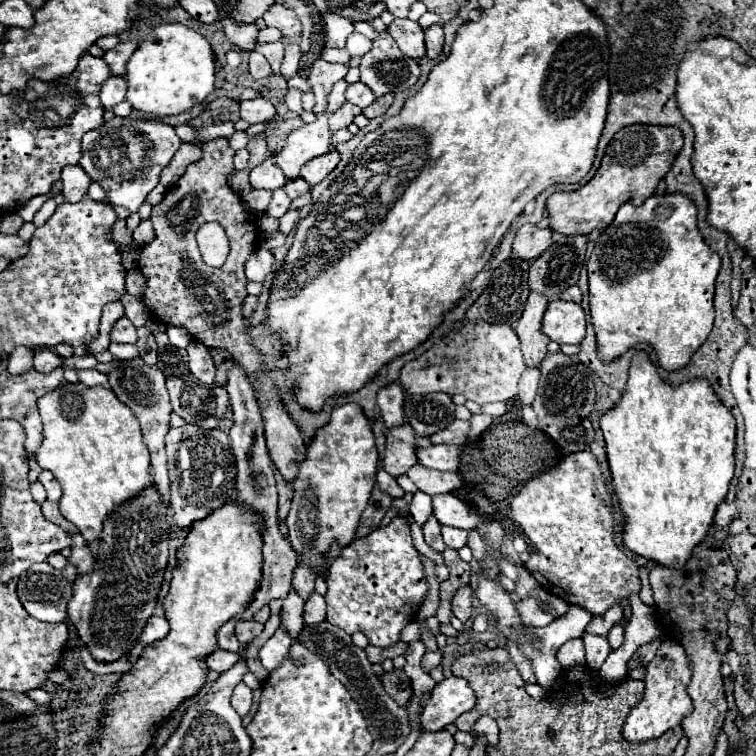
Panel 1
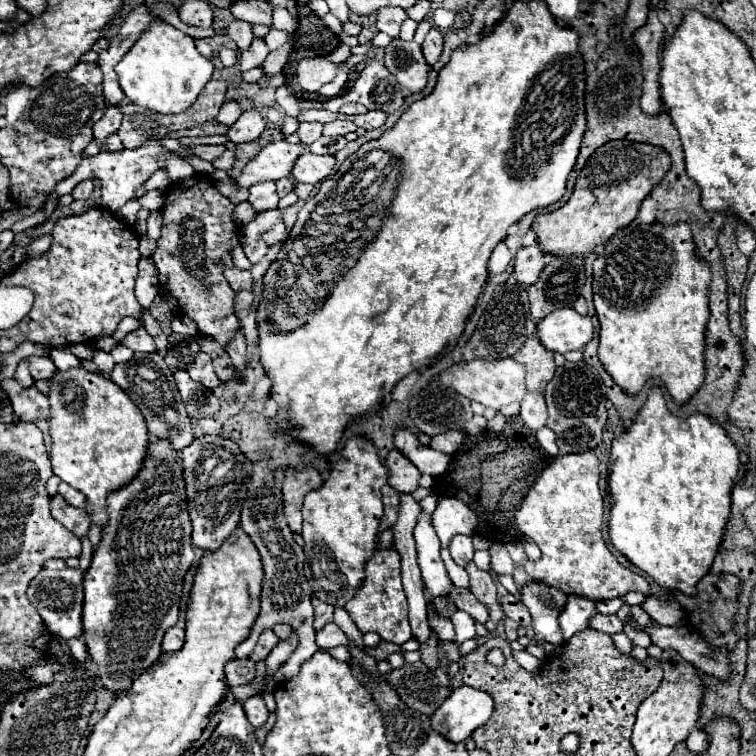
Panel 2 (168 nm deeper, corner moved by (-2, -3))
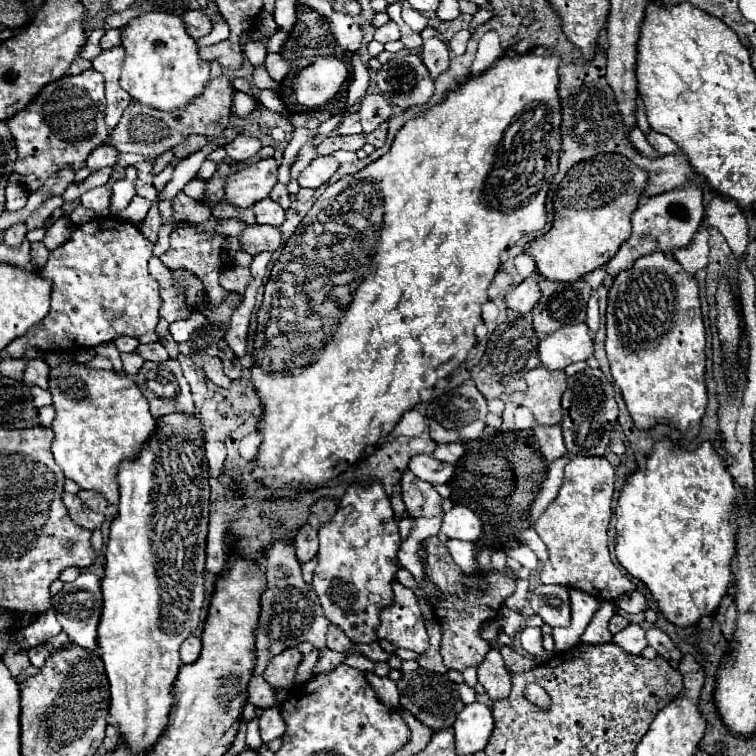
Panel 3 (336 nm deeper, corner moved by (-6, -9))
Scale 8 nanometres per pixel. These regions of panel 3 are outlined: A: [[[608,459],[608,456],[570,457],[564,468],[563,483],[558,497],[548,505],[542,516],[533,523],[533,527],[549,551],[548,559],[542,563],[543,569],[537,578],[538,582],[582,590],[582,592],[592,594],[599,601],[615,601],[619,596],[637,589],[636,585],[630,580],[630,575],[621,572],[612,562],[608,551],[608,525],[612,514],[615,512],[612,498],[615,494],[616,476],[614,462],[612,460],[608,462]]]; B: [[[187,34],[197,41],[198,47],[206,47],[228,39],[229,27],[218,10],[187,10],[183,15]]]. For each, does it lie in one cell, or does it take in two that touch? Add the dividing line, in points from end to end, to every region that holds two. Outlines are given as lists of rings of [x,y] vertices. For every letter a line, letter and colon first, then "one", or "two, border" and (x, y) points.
A: one
B: two, border (205, 10), (211, 21), (212, 29), (197, 41)

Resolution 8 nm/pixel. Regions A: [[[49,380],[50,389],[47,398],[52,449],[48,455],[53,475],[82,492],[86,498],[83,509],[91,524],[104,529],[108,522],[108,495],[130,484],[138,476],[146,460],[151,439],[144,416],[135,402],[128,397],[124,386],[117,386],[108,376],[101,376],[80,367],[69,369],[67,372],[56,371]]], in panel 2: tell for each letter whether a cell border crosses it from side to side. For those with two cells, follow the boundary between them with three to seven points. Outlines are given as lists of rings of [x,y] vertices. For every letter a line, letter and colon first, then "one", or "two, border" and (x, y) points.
A: one

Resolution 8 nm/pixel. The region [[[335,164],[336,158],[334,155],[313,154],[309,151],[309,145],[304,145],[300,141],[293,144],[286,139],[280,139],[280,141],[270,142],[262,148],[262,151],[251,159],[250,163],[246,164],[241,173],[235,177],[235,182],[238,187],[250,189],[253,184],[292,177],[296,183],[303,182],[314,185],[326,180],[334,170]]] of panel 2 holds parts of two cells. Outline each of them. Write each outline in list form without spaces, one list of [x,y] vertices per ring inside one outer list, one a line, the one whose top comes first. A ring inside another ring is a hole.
[[[286,139],[270,142],[243,167],[235,182],[238,187],[250,189],[253,184],[291,177],[297,158],[306,151],[309,145],[300,141],[294,144]]]
[[[306,151],[301,154],[294,164],[291,177],[296,183],[316,184],[326,180],[336,164],[334,155],[313,154]]]

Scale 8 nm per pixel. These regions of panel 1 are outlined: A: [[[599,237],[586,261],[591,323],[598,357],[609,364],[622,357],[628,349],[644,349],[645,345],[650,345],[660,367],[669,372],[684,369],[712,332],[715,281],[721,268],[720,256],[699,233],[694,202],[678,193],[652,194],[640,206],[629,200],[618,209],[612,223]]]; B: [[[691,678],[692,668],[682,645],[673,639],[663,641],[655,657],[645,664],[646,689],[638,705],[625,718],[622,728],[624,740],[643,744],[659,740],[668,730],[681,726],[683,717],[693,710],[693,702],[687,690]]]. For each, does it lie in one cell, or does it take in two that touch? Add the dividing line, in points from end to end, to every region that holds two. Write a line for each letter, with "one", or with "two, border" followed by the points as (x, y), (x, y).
A: one
B: one

